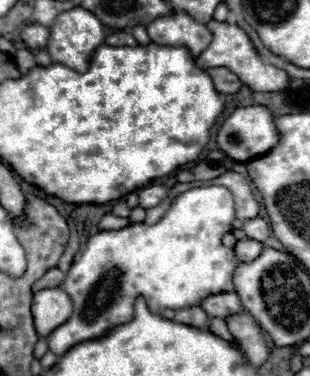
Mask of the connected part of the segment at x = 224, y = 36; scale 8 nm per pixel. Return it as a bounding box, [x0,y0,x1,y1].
[197,20,289,92]

